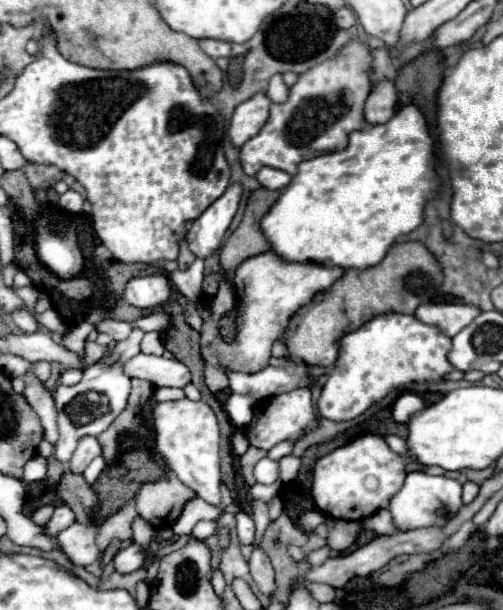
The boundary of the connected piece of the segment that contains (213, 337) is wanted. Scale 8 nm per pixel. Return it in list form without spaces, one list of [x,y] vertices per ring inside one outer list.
[[[267,251],[251,257],[239,265],[233,277],[233,285],[239,297],[239,331],[235,343],[221,343],[219,331],[215,331],[215,321],[207,321],[201,331],[201,353],[205,359],[205,383],[211,393],[227,387],[227,377],[217,365],[225,365],[241,373],[257,373],[269,365],[271,347],[283,335],[289,319],[307,305],[319,291],[329,289],[345,269],[325,267],[315,263],[295,263],[283,261],[277,253]]]

